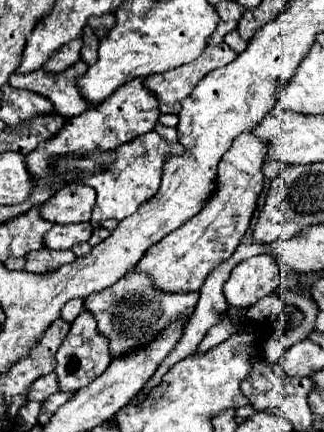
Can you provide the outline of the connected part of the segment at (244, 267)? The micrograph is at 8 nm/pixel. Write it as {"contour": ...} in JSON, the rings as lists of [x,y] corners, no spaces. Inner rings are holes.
{"contour":[[[257,255],[241,261],[227,279],[223,293],[233,307],[251,307],[281,285],[281,265],[275,255]]]}

